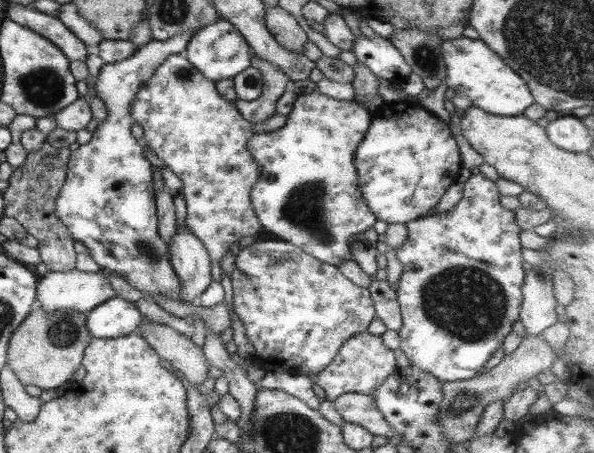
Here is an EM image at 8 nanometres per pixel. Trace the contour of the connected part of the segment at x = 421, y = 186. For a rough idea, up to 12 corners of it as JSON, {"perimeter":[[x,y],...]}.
{"perimeter":[[385,104],[354,151],[375,220],[427,216],[457,183],[448,124]]}

